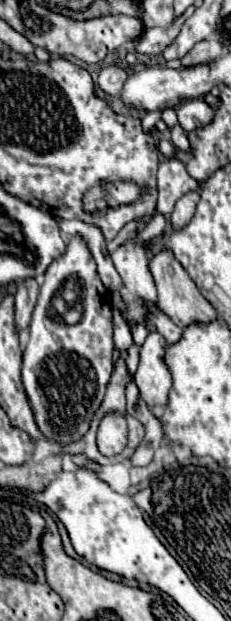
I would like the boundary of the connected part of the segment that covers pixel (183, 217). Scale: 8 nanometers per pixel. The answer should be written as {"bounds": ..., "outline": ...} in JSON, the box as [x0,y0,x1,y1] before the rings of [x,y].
{"bounds":[169,192,200,230],"outline":[[[189,192],[189,194],[185,194],[185,196],[181,196],[181,198],[177,200],[175,210],[171,212],[171,218],[169,218],[173,230],[181,230],[181,228],[185,228],[185,226],[191,222],[199,200],[200,195],[197,194],[197,192]]]}

